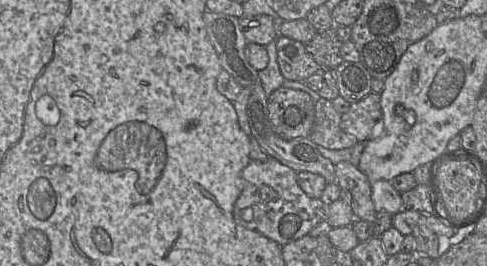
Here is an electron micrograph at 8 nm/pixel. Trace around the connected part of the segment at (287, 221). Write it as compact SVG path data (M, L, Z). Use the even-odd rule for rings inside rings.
M268 157L263 162L250 160L242 171L242 177L244 188L235 204L235 220L280 246L307 235L325 218L327 206L322 200L309 197L298 184L297 172L273 157Z

